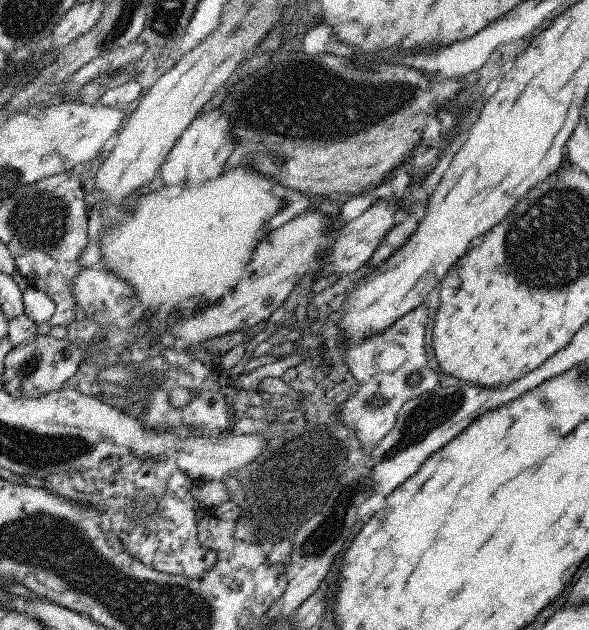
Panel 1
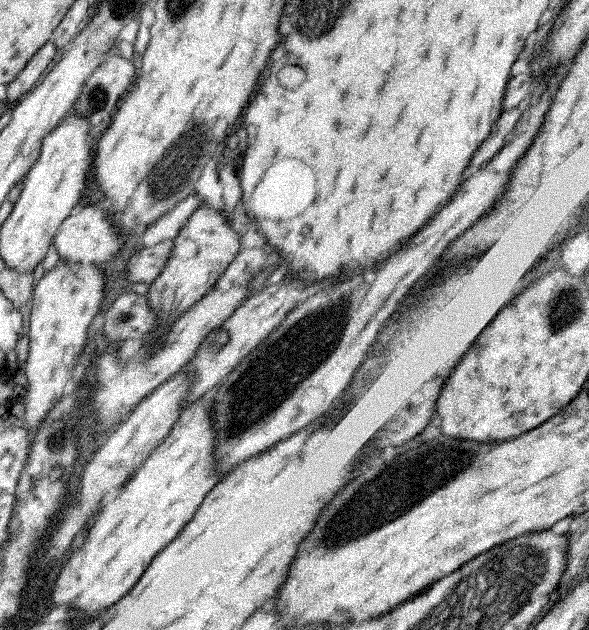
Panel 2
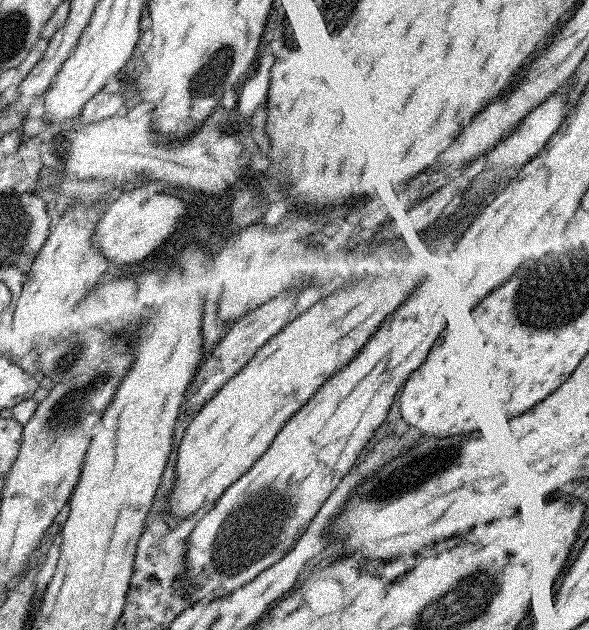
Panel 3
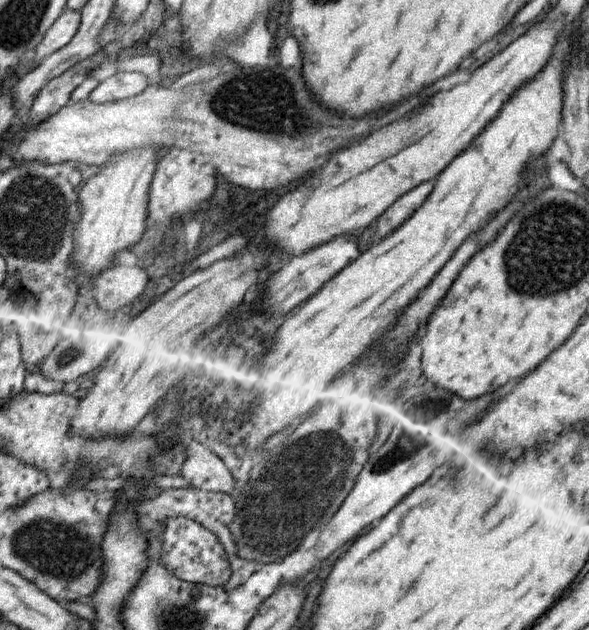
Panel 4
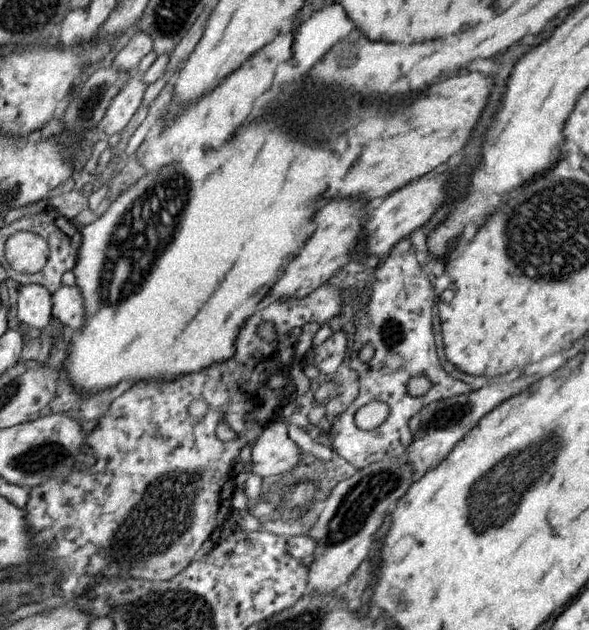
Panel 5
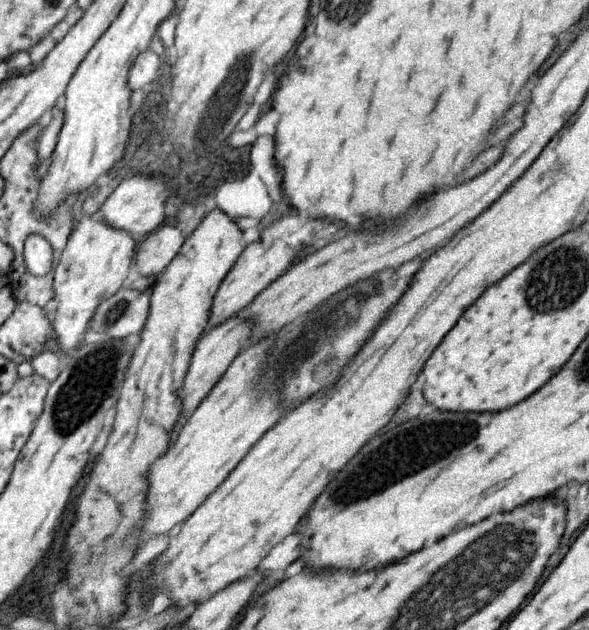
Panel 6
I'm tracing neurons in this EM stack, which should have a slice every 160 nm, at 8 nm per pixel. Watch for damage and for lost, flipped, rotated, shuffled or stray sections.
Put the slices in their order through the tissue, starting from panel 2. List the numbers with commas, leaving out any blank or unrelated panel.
2, 6, 3, 4, 1, 5

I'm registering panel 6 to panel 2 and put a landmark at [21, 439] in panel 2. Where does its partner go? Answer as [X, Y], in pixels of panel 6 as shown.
[25, 418]

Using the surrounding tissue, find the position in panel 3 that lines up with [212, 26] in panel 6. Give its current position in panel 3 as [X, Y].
[170, 64]

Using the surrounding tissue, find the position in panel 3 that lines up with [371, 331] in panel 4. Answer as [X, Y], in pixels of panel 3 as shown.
[358, 356]

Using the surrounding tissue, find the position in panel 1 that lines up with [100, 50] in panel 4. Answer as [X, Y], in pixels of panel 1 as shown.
[107, 53]

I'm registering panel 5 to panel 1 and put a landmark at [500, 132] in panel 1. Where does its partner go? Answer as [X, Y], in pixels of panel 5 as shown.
[498, 138]

